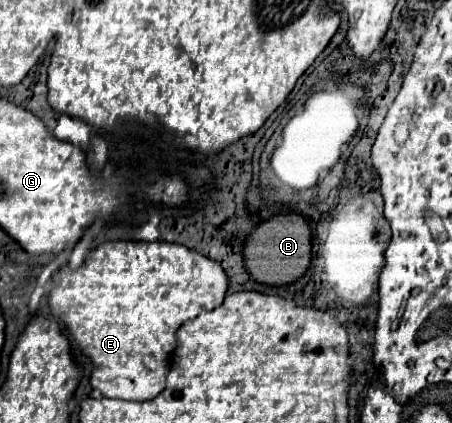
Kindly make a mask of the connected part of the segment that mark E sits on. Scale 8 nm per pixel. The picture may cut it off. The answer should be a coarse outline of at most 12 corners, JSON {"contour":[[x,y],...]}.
{"contour":[[112,241],[50,309],[94,359],[88,397],[164,391],[176,333],[220,307],[220,263]]}

